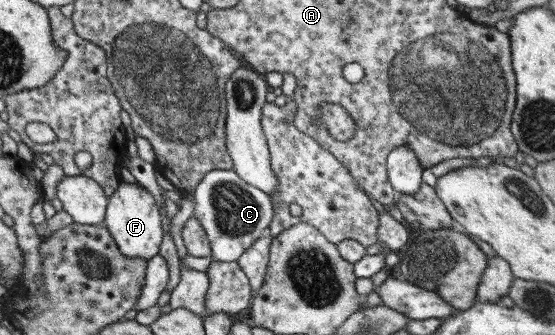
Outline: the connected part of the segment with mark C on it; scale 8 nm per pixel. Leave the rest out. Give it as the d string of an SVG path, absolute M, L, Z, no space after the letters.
M233 170L206 173L193 193L194 215L204 226L212 249L211 257L220 262L236 262L269 230L274 210L271 197L256 186L248 185Z

